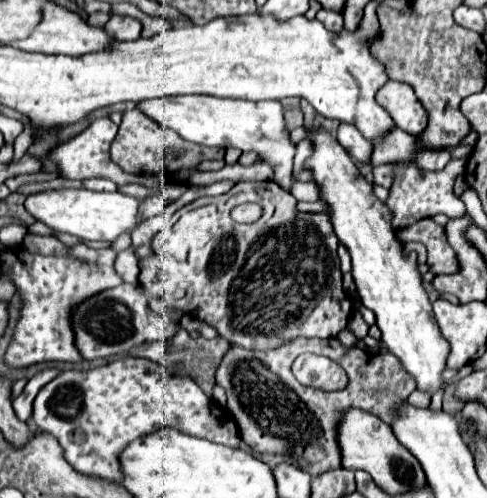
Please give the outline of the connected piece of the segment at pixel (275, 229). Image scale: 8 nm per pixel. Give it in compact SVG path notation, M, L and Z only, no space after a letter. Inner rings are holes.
M243 181L243 183L235 183L231 191L227 191L225 195L217 195L217 197L201 197L201 199L195 199L191 203L187 203L185 207L181 207L175 215L173 215L173 225L159 231L155 237L153 237L153 255L151 257L145 257L139 261L140 274L139 285L143 293L148 295L149 307L151 311L162 311L164 304L162 299L173 309L177 311L187 311L189 315L197 317L197 319L203 319L207 321L209 325L213 325L217 329L217 335L225 341L229 341L231 345L239 345L243 349L257 349L257 351L265 351L265 349L277 349L281 347L283 343L289 343L291 339L297 339L297 337L325 337L325 339L331 339L331 337L337 337L345 327L347 327L347 321L349 321L349 315L351 315L351 299L349 295L343 291L343 273L339 269L339 257L337 257L337 245L339 245L339 239L333 231L333 225L331 225L331 219L327 213L301 213L297 209L297 199L285 191L283 187L279 187L275 181L261 181L261 183L253 183L253 181ZM241 203L257 203L263 207L263 215L251 223L251 225L241 225L237 221L231 219L231 209L241 205Z

